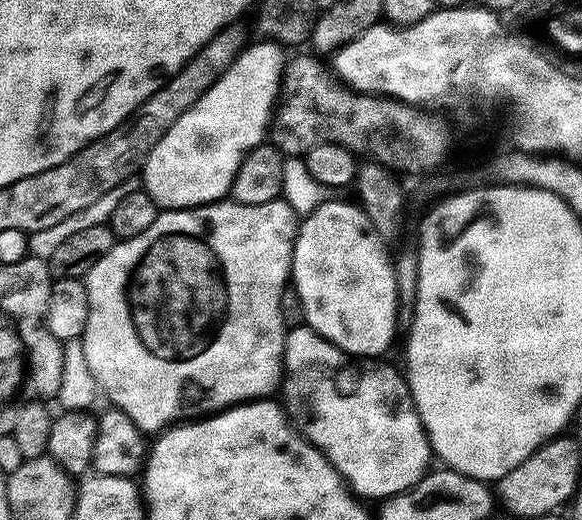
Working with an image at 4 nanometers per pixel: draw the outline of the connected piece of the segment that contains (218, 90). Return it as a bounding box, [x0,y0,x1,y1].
[141,40,287,208]

